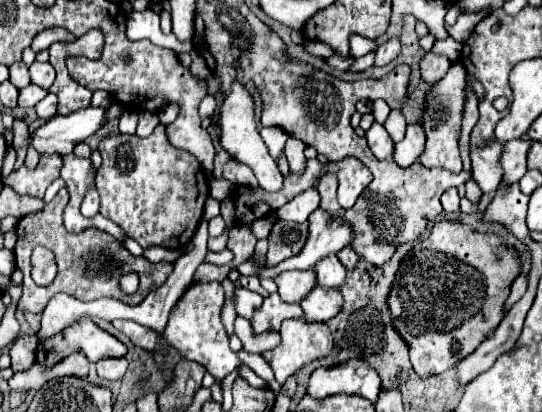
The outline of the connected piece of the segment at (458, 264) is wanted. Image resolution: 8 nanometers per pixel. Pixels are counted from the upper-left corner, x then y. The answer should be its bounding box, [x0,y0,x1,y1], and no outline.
[387,219,519,377]

